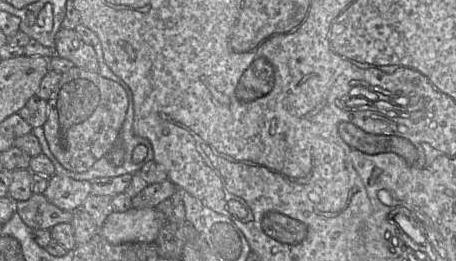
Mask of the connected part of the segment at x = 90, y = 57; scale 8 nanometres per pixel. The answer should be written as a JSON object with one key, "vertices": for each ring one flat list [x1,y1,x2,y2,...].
{"vertices":[[61,28,55,36,55,53,72,61,75,66,90,72,99,72,99,64,93,46,85,43,75,29]]}

